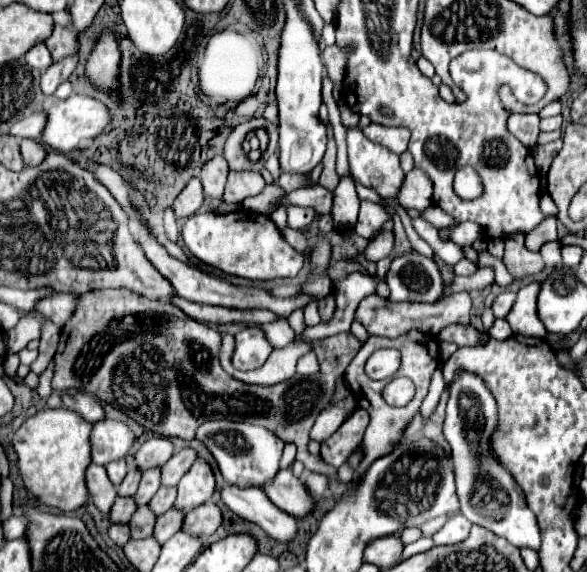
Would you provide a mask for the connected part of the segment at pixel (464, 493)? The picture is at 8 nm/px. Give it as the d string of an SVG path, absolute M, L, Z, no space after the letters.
M460 369L450 383L450 399L446 407L446 421L444 421L444 439L452 449L452 463L456 475L456 489L460 499L460 513L474 525L480 525L498 537L504 537L508 543L516 547L532 547L538 551L540 547L540 529L536 525L534 513L528 509L522 489L516 485L512 473L502 465L492 449L492 435L498 429L498 405L490 389L486 387L484 379L476 373Z

